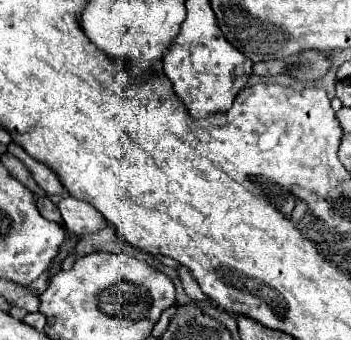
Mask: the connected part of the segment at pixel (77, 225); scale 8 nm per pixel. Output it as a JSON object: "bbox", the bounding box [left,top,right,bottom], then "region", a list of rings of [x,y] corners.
{"bbox":[57,196,107,236],"region":[[[73,196],[61,198],[57,210],[61,212],[67,230],[75,236],[87,236],[107,224],[107,220],[91,204],[77,200]]]}

